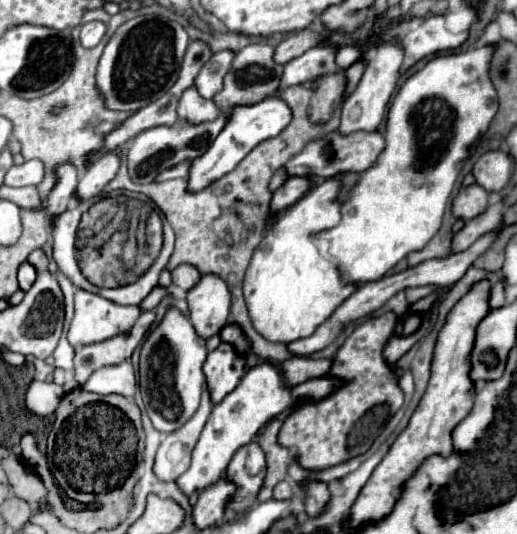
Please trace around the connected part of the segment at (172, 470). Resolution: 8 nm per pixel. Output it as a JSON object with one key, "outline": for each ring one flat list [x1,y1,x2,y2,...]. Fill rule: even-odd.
{"outline":[[203,390,201,394,201,406,195,412,195,416,177,432,171,432,165,436,165,440,161,442,157,456,155,456,155,464,153,464,153,472,161,482,173,482,177,480,191,464,191,450,197,444,197,438,209,418,213,404,209,400,209,392]]}

